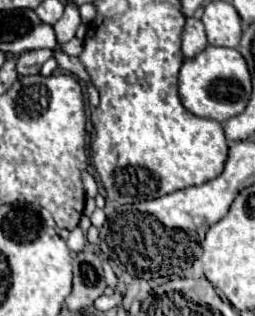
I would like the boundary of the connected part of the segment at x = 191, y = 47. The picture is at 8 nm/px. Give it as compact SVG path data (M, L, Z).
M187 18L185 30L183 30L183 54L187 58L193 58L205 48L207 48L207 36L205 36L203 22L197 18Z

